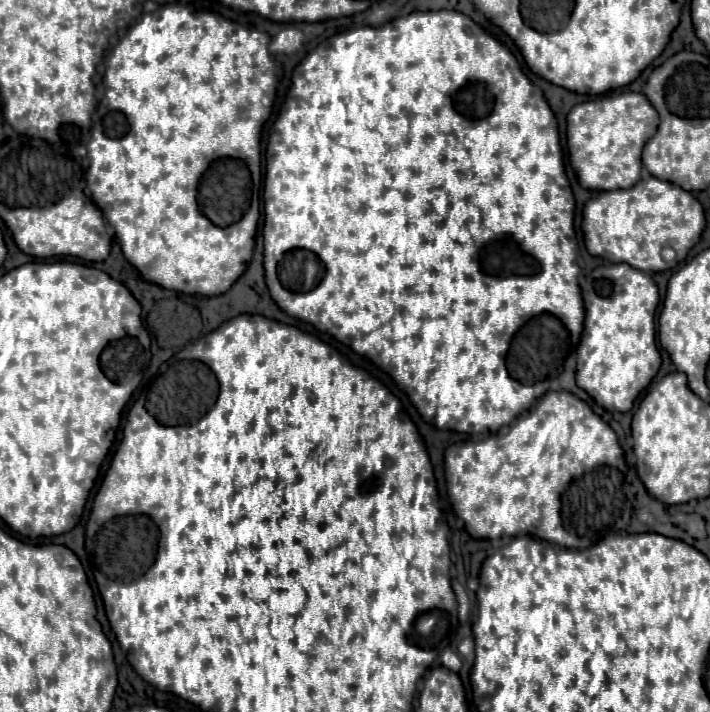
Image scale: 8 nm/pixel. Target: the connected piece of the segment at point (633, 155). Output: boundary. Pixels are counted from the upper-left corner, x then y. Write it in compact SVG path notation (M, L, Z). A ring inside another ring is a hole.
M622 92L576 104L568 114L566 144L570 166L588 190L622 190L634 186L642 172L640 152L658 128L658 114L644 94Z

